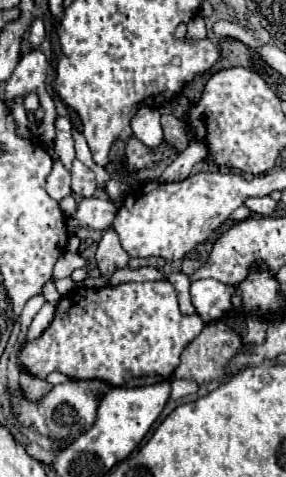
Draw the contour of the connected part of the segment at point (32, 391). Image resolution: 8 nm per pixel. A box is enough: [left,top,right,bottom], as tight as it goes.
[19,374,51,400]

